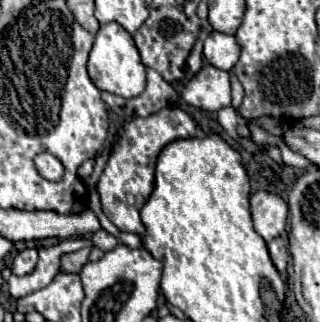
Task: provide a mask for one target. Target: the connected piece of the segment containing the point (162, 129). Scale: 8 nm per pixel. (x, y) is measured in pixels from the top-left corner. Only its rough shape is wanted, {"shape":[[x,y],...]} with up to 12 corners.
{"shape":[[180,108],[118,126],[98,182],[102,212],[144,234],[140,208],[168,142],[196,136]]}

